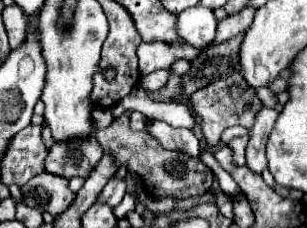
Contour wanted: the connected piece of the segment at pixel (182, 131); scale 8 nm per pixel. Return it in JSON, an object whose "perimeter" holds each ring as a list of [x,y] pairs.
{"perimeter":[[[148,120],[146,132],[154,136],[166,150],[182,150],[190,156],[200,154],[200,140],[188,128],[172,128],[162,120]]]}

